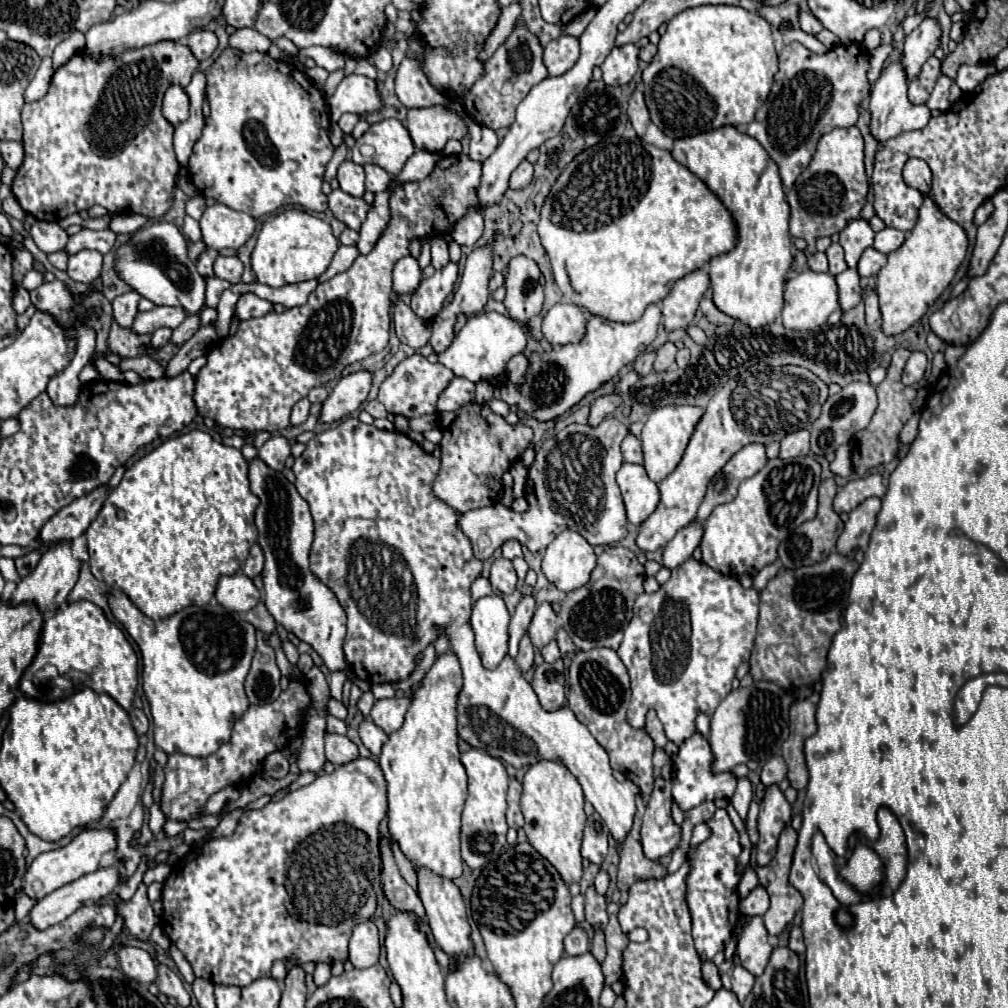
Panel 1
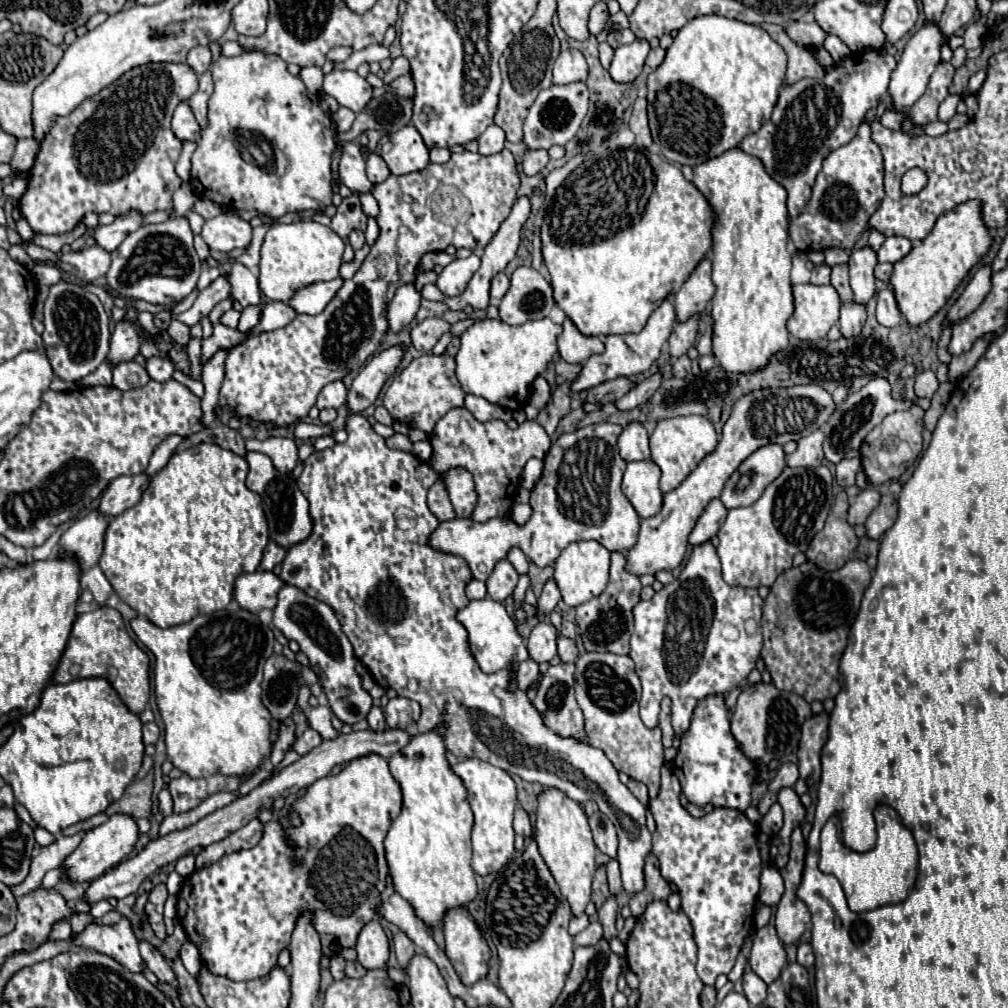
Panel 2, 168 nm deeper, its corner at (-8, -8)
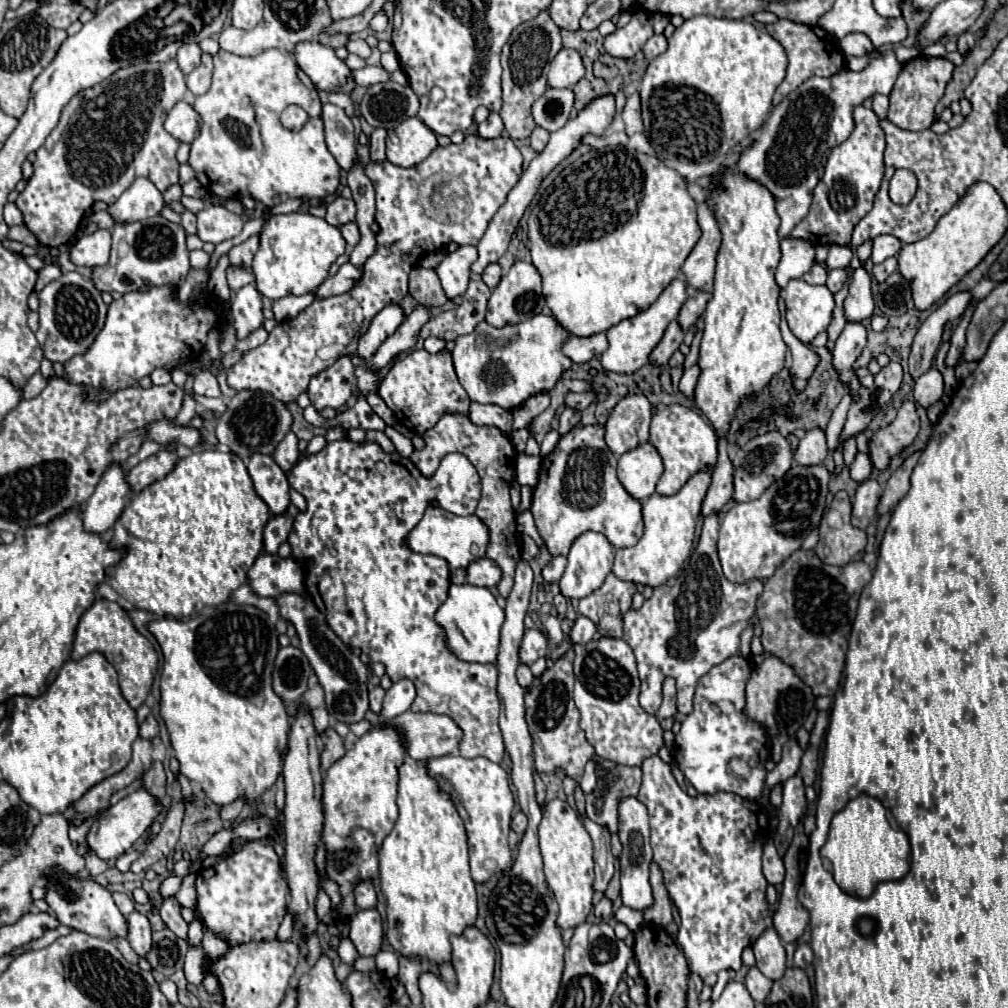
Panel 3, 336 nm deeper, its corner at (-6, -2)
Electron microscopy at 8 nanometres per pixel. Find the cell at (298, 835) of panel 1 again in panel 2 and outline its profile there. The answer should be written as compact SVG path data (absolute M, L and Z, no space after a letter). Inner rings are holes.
M379 754L351 760L337 776L325 776L311 784L307 794L299 798L291 810L301 816L299 828L285 828L277 820L271 820L265 824L263 838L255 848L227 854L209 868L197 870L183 880L177 900L177 918L189 940L201 950L203 964L213 974L231 980L255 980L265 976L277 964L279 952L289 948L297 916L305 910L315 914L313 924L321 936L325 956L337 954L343 946L355 948L361 928L375 918L375 904L389 874L383 840L391 820L401 812L401 788L391 776L387 760ZM285 836L297 838L297 850L285 844ZM293 858L297 858L301 866L295 866Z

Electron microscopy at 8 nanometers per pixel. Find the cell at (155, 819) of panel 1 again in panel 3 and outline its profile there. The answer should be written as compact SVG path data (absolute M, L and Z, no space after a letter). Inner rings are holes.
M129 850L127 854L123 854L123 856L119 856L117 858L117 868L121 870L121 872L127 872L129 870L129 866L131 866L131 862L135 860L135 858L139 858L141 856L141 850Z

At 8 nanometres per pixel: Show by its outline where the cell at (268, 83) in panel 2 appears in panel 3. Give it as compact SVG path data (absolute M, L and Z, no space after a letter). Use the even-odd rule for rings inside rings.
M219 50L219 52L213 56L213 64L215 64L213 84L211 84L209 92L203 94L203 96L197 96L197 100L195 100L195 104L193 104L193 108L195 108L197 114L201 116L201 132L199 132L199 136L191 142L191 156L189 156L189 164L191 164L191 168L195 170L197 180L199 180L209 192L213 192L215 196L221 196L221 198L237 196L237 198L241 198L241 196L247 196L247 194L249 194L249 196L253 196L255 200L259 200L259 202L263 202L263 204L267 204L267 206L281 204L281 202L285 202L285 200L289 200L289 198L325 198L325 196L329 196L331 192L335 192L337 186L339 186L339 172L341 172L341 168L337 166L333 154L327 150L327 144L325 144L325 130L323 130L323 118L321 118L321 102L319 102L317 90L315 90L315 88L313 88L313 90L307 88L307 86L297 78L295 60L293 60L289 54L281 52L281 50L265 50L265 52L261 52L261 54L257 54L257 56L249 56L249 58L237 56L237 54L231 54L231 52L225 52L225 50ZM289 104L301 106L301 108L309 114L309 120L305 122L305 126L303 126L299 132L287 130L287 128L281 124L281 120L279 120L281 112L283 112Z

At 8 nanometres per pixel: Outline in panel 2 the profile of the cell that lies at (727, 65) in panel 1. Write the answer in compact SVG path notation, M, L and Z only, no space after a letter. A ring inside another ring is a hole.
M717 14L693 18L677 32L663 64L647 76L647 110L653 142L669 162L681 166L697 166L735 148L747 134L757 132L771 118L785 70L787 56L783 48L763 28Z

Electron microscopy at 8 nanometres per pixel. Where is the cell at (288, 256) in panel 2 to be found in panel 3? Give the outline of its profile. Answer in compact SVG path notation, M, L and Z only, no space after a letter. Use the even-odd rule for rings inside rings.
M293 212L271 216L263 230L259 250L253 258L253 274L257 280L257 290L271 298L283 298L287 294L307 294L313 292L329 274L329 266L345 252L345 240L339 228L327 224L309 212Z

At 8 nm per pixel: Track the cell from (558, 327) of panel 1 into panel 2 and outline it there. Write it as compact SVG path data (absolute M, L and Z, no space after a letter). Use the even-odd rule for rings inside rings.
M565 320L563 334L557 340L559 354L565 362L583 364L589 356L601 354L605 350L603 340L599 336L583 336L571 320Z

